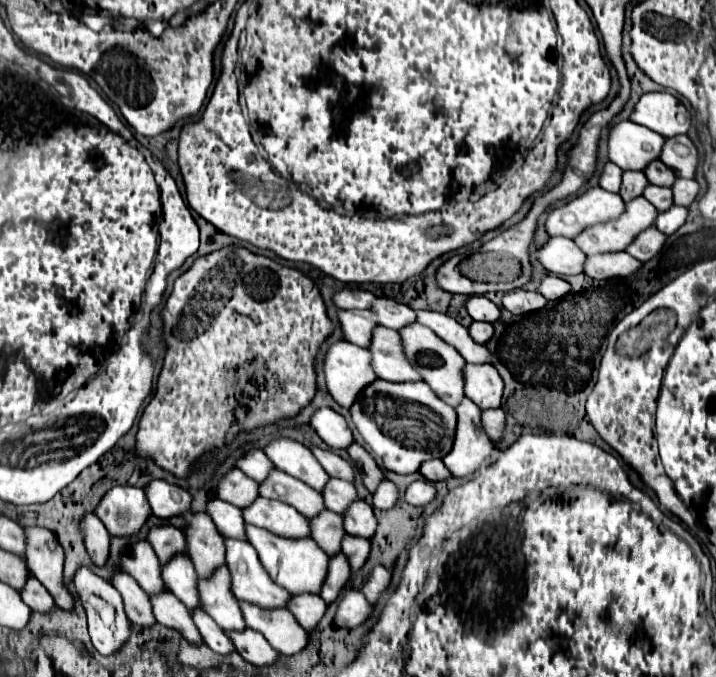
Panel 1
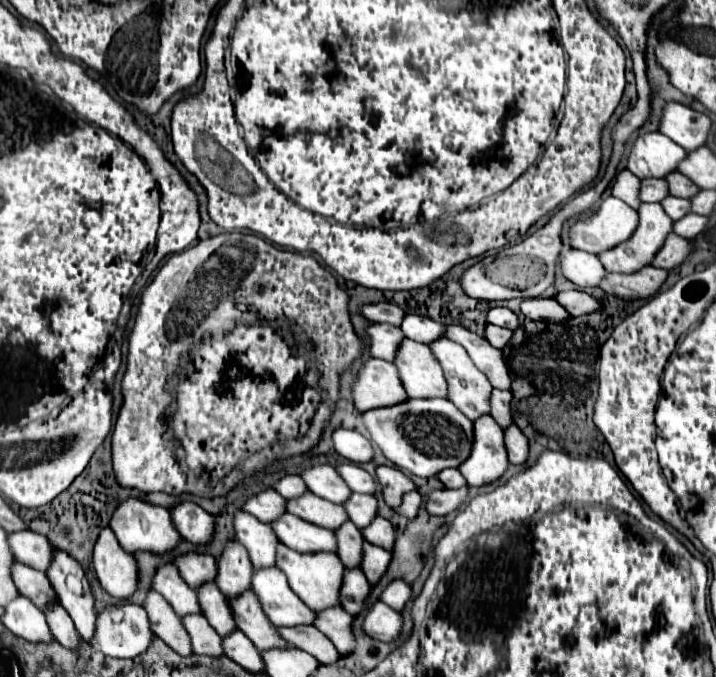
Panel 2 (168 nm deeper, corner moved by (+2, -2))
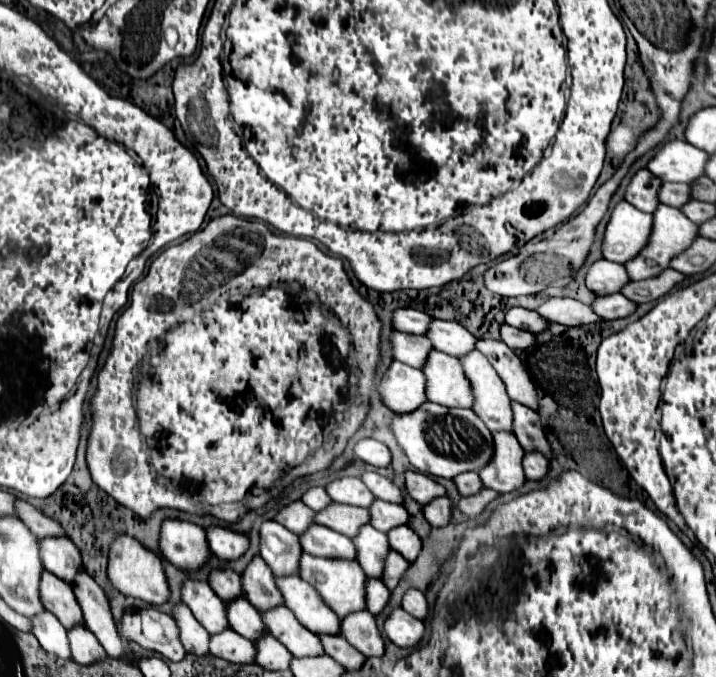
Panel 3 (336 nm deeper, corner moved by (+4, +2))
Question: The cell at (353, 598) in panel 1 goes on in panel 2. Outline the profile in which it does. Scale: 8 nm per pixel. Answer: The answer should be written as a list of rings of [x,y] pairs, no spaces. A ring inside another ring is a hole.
[[[374,601],[362,621],[362,631],[368,637],[384,643],[392,643],[400,635],[400,629],[402,629],[400,613],[382,601]]]

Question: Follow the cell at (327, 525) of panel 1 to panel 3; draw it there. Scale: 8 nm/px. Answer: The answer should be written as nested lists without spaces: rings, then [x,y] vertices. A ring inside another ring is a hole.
[[[364,525],[354,539],[354,545],[358,549],[358,563],[366,575],[380,579],[380,573],[384,573],[384,557],[388,557],[388,549],[392,549],[386,533],[372,529],[372,525]]]

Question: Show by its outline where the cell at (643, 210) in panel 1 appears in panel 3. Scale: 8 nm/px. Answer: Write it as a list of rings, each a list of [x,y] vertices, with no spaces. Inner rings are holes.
[[[658,205],[656,213],[654,213],[652,237],[650,237],[646,249],[642,249],[642,253],[638,257],[634,257],[632,261],[626,263],[628,275],[632,277],[632,281],[658,277],[662,271],[666,271],[670,267],[672,257],[676,257],[676,253],[688,249],[688,245],[692,245],[692,241],[696,237],[698,237],[698,225],[688,221],[688,217],[684,217],[684,213],[680,213],[680,209],[668,207],[668,205]]]

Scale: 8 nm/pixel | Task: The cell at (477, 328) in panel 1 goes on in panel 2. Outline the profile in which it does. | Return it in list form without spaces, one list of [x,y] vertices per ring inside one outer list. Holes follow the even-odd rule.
[[[486,325],[486,329],[484,329],[484,337],[486,337],[486,341],[488,341],[490,345],[502,349],[502,347],[508,343],[508,339],[512,337],[512,331],[510,331],[510,329],[496,327],[496,325]]]

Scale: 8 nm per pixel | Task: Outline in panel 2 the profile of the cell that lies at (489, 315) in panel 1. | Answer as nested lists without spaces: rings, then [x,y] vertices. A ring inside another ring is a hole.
[[[492,307],[486,313],[486,321],[494,323],[498,327],[506,327],[506,329],[516,329],[518,327],[518,317],[516,313],[512,313],[506,307]]]

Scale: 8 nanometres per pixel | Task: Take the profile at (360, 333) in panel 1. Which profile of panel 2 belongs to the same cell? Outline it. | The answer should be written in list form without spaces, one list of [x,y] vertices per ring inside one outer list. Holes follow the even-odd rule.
[[[370,323],[366,327],[366,337],[370,343],[370,355],[384,361],[394,359],[396,347],[404,339],[402,331],[388,323]]]

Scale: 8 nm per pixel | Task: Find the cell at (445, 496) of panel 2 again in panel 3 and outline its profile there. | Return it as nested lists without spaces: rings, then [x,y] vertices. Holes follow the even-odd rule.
[[[484,489],[480,491],[478,495],[472,495],[472,497],[462,497],[460,503],[456,505],[464,515],[468,517],[478,517],[494,499],[498,499],[500,493],[496,493],[494,489]]]

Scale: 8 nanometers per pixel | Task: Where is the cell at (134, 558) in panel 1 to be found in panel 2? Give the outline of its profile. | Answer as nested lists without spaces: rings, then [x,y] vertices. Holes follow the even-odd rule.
[[[172,563],[160,565],[156,569],[152,577],[152,585],[154,585],[154,591],[158,591],[180,617],[200,611],[194,589],[184,583],[184,579],[180,577],[178,569]]]

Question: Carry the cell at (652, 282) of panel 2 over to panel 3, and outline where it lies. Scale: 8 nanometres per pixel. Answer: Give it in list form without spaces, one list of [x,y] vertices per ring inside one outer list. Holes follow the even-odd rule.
[[[668,269],[664,271],[662,277],[656,277],[656,279],[644,279],[644,281],[632,281],[628,283],[626,289],[622,289],[622,293],[632,299],[634,303],[650,303],[650,301],[656,301],[660,299],[662,295],[670,293],[678,283],[682,283],[686,279],[686,275],[674,271],[674,269]]]

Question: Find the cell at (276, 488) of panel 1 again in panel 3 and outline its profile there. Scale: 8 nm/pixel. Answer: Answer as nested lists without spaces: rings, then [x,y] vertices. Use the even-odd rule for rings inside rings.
[[[332,503],[324,511],[316,513],[316,523],[326,525],[352,539],[360,531],[360,525],[370,523],[370,513],[368,509],[362,509],[362,507]]]

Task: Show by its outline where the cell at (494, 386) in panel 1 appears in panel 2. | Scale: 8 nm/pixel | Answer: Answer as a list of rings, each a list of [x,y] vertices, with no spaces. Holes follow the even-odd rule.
[[[492,389],[492,393],[490,393],[490,415],[494,417],[494,421],[500,427],[508,427],[512,423],[510,399],[512,399],[512,393],[510,391]]]

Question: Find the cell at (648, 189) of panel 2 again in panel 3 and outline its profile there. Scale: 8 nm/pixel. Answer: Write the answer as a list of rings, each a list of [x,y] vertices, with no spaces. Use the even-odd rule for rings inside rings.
[[[664,183],[658,195],[660,195],[660,203],[680,209],[680,205],[686,205],[688,201],[692,201],[690,193],[692,193],[690,185],[684,185],[684,183]]]

